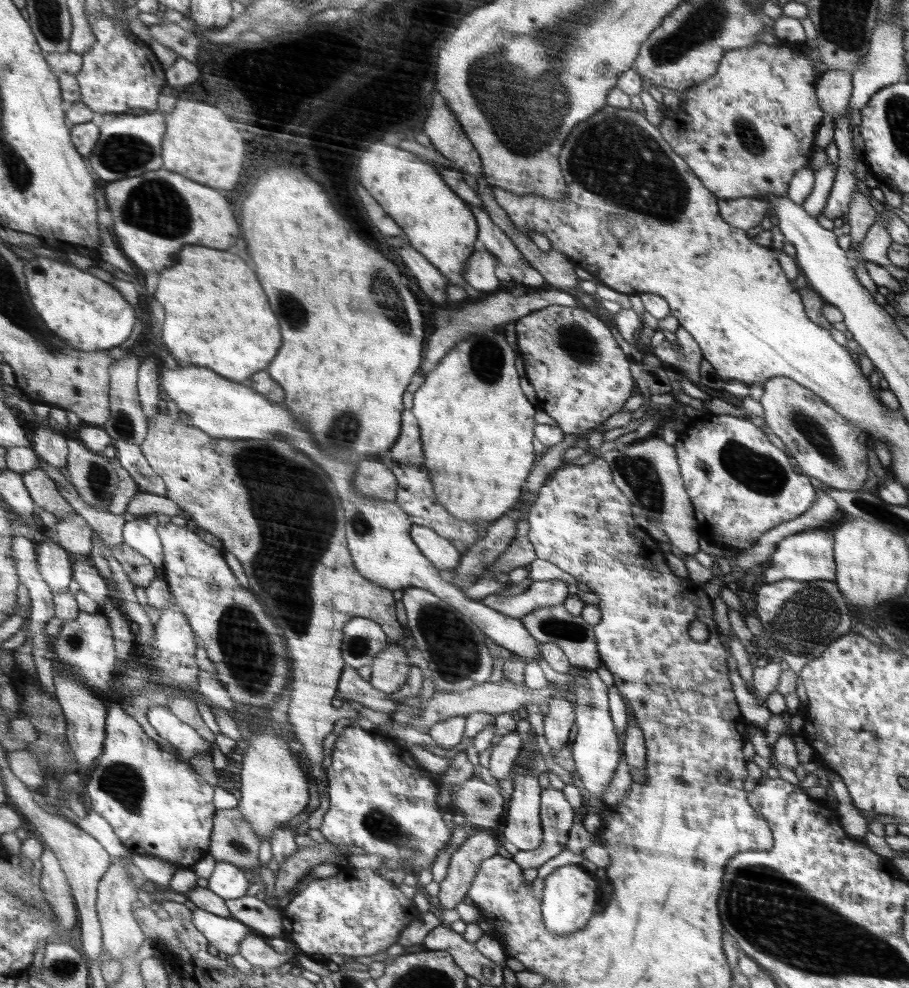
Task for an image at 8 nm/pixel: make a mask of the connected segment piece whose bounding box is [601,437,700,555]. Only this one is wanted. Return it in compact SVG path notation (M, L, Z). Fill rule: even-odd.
M648 437L636 440L624 450L610 450L601 455L612 468L613 479L634 506L640 506L648 518L649 524L658 526L670 539L669 548L678 553L694 555L698 552L698 534L694 508L685 484L680 478L680 460L677 458L676 446L670 445L662 438Z

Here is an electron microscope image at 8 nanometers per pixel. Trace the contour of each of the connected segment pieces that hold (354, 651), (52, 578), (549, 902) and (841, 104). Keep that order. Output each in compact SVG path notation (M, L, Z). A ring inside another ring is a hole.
M364 617L352 618L344 625L340 647L345 666L358 669L371 665L387 644L386 633L376 621Z
M42 540L38 548L39 563L46 582L54 592L68 592L75 578L75 560L59 541Z
M570 864L562 866L544 880L544 891L541 898L541 915L546 928L557 935L576 933L593 918L598 884L588 876L582 866Z
M829 69L817 84L821 109L835 119L846 112L853 91L853 74L847 70Z

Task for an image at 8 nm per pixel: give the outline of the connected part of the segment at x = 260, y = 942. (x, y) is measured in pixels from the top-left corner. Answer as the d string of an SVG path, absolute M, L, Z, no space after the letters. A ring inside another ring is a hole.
M250 934L238 945L238 954L244 957L252 967L262 969L278 968L289 960L285 954L278 954L258 934Z

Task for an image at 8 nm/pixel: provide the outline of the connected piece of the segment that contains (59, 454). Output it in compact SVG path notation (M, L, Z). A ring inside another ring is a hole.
M40 424L34 436L34 449L40 458L54 467L67 467L69 464L69 440L60 429Z

